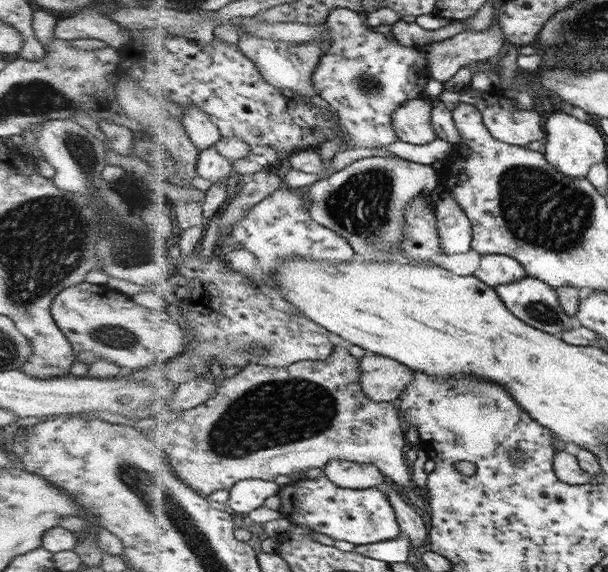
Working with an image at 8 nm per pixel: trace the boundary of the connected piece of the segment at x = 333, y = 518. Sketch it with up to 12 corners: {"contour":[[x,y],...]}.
{"contour":[[326,476],[282,486],[292,524],[354,545],[400,538],[389,494]]}

